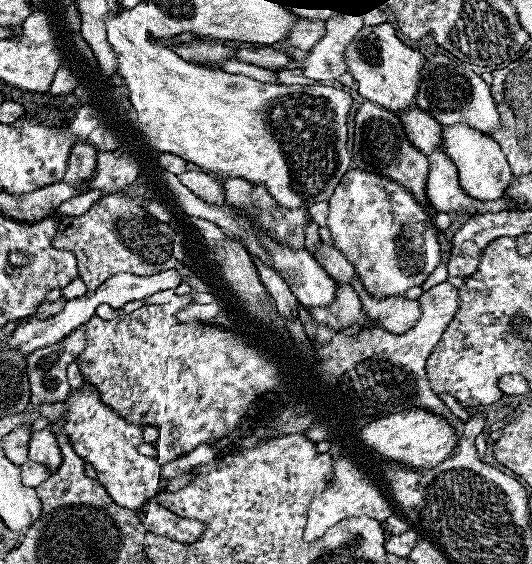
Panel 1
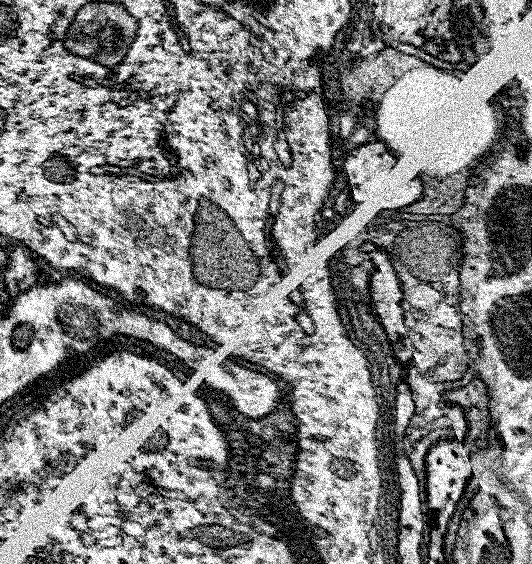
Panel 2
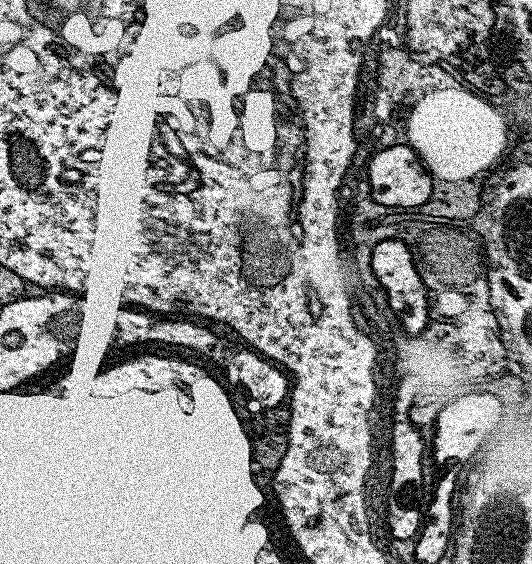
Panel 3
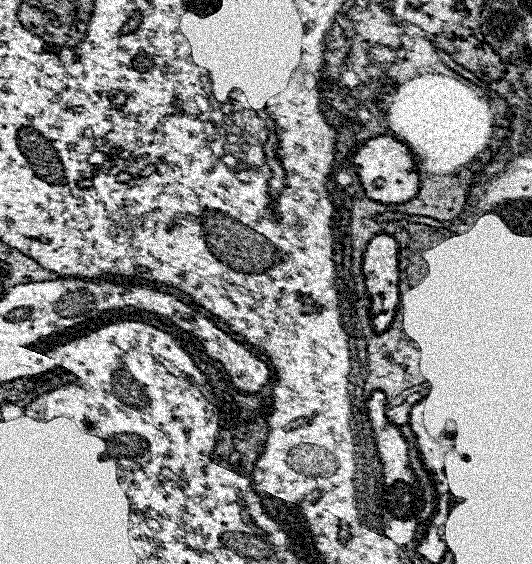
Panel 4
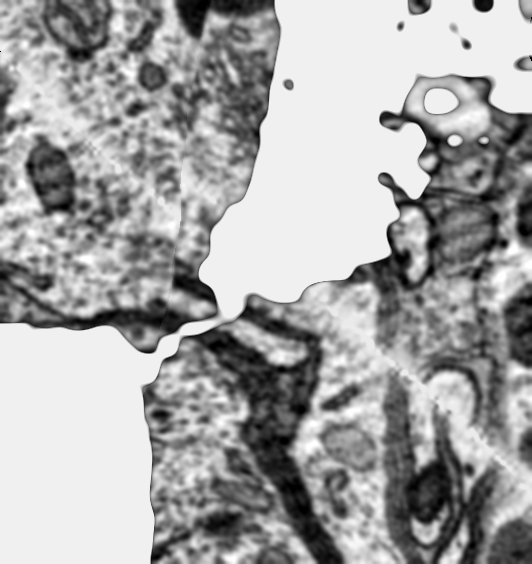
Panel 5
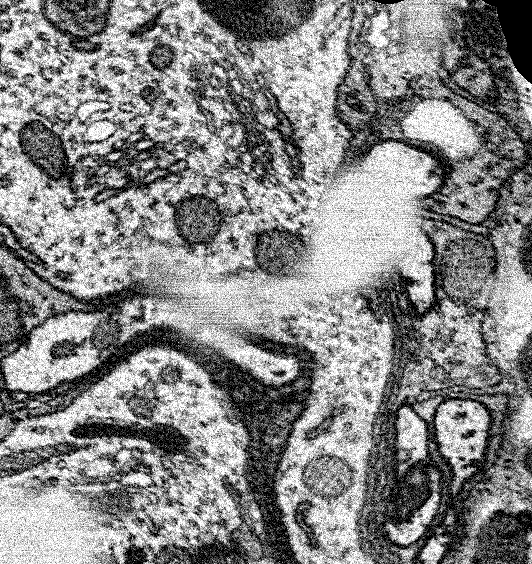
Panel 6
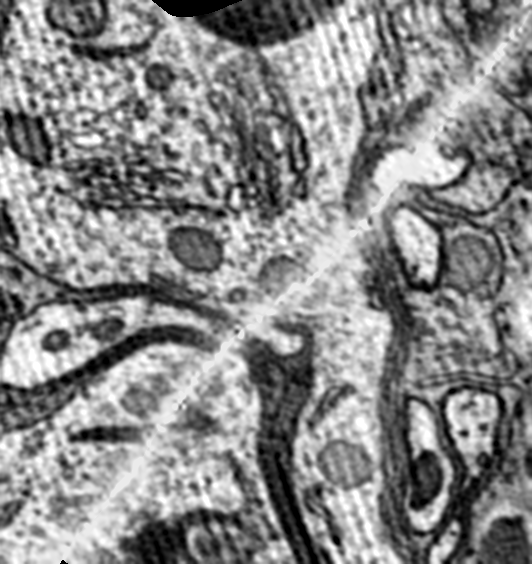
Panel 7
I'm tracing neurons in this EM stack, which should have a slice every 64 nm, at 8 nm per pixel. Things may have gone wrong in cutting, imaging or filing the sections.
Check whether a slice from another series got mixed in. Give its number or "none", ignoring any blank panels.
1

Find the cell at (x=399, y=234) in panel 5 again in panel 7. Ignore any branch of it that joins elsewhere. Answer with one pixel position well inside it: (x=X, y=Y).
(x=418, y=242)

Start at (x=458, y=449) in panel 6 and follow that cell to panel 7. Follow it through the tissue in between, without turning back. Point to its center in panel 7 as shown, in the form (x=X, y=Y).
(x=474, y=418)

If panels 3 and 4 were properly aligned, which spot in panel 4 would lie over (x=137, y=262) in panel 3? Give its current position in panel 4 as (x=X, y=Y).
(x=106, y=241)

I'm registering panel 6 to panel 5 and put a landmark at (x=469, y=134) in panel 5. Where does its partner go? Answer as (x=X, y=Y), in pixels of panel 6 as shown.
(x=462, y=159)

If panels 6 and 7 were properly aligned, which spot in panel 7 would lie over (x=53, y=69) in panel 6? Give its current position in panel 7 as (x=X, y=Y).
(x=51, y=74)

